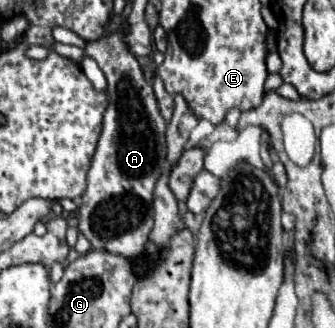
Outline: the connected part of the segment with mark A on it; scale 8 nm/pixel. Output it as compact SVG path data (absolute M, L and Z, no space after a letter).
M120 33L102 37L98 41L88 41L84 53L98 63L108 79L108 109L104 113L102 135L92 159L92 167L88 171L88 187L80 197L78 229L92 243L94 249L106 249L130 259L144 251L144 243L148 241L152 229L152 191L158 177L162 175L162 165L166 163L166 121L160 115L152 85L144 81L142 69L136 57L122 43Z

